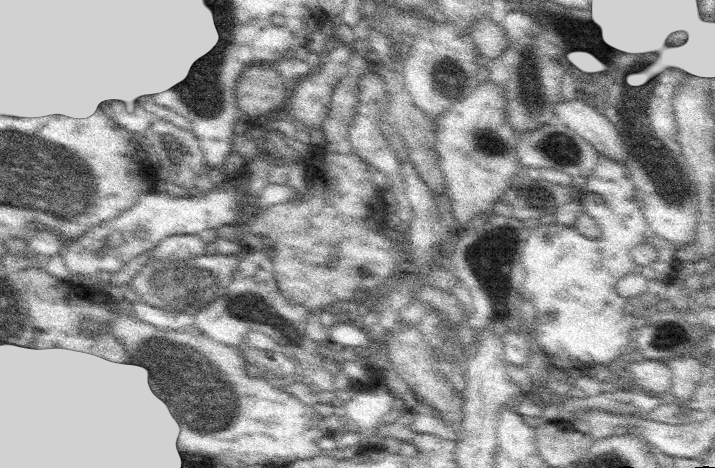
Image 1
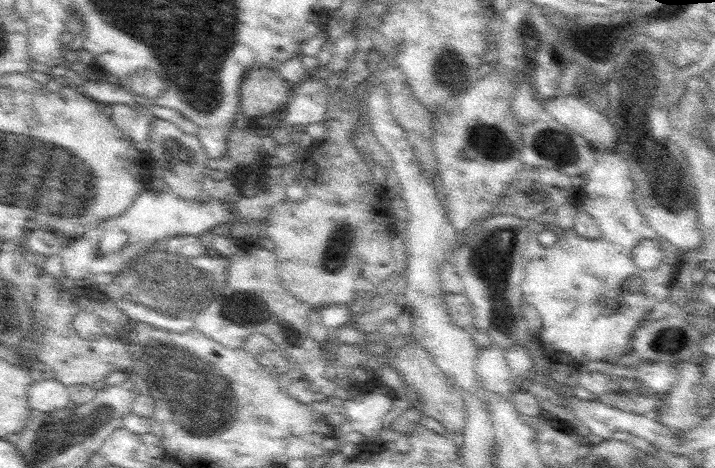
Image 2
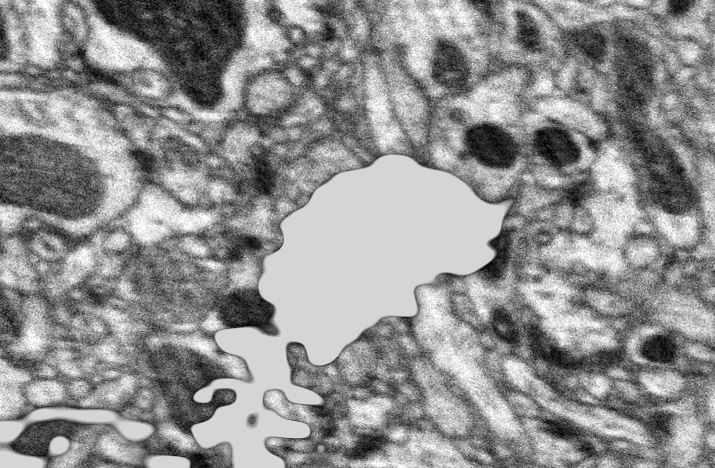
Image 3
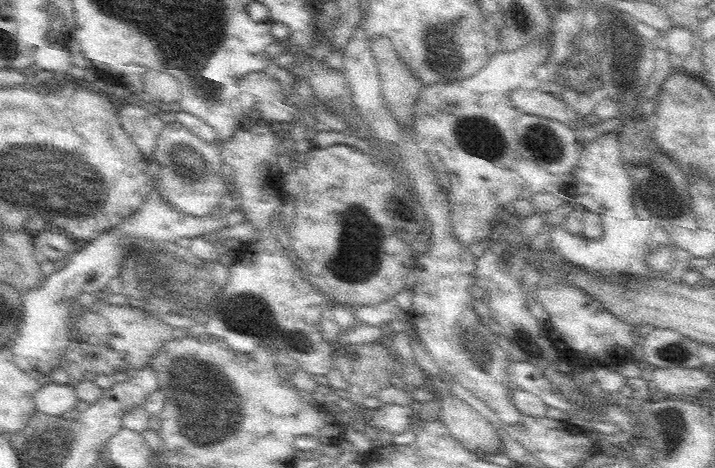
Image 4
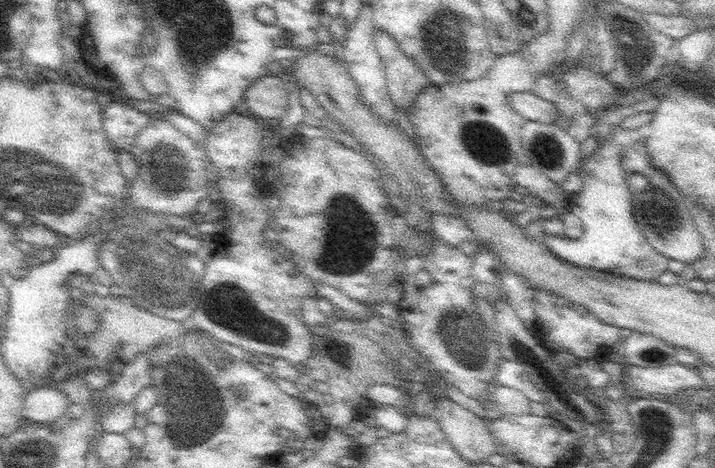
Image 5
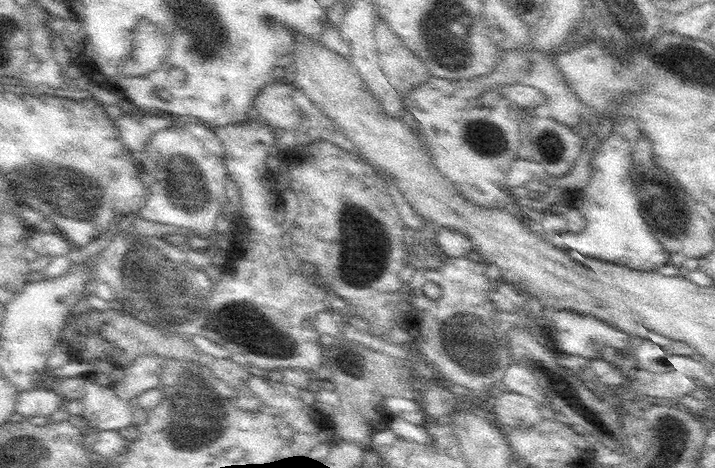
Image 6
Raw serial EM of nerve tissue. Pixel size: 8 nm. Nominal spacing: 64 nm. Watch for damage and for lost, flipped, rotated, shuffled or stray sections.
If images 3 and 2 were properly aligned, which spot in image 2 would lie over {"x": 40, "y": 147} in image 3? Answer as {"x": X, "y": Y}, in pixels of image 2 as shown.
{"x": 35, "y": 149}

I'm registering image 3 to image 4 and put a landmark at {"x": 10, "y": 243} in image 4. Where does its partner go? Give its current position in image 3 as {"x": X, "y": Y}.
{"x": 4, "y": 242}

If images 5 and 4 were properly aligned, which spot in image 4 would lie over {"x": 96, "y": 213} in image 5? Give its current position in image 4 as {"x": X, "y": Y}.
{"x": 116, "y": 216}

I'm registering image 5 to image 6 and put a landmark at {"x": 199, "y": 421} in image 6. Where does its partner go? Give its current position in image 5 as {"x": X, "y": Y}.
{"x": 193, "y": 417}

